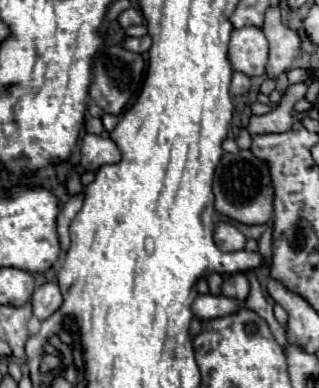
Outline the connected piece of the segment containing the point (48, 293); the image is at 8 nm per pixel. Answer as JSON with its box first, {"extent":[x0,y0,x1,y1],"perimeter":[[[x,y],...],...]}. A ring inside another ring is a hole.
{"extent":[32,283,62,321],"perimeter":[[[46,283],[38,287],[32,295],[32,311],[34,317],[38,317],[40,321],[48,319],[60,305],[62,305],[62,295],[56,283]]]}

